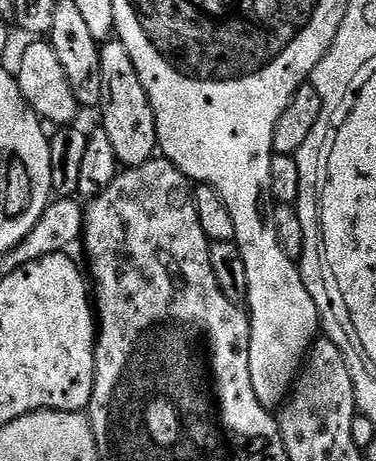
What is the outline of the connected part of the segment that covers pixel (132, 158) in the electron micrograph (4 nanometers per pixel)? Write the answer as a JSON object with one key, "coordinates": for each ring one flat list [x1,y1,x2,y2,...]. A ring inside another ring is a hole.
{"coordinates":[[109,41,100,48,102,61,102,101,98,114,102,122,102,130,110,137,110,146,114,149,114,157,118,157,121,168,137,167,150,161,157,154,156,118,150,105,150,97,146,97,146,89,142,85,142,77,138,77,138,69,134,69,134,61,130,61,130,53,126,53,126,45,119,41]]}

